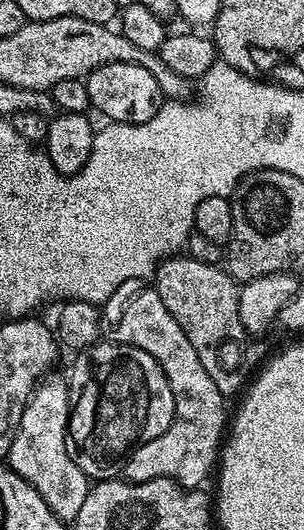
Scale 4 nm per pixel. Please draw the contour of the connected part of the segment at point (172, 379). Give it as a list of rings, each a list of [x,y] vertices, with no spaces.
[[[155,288],[141,290],[128,303],[127,333],[126,344],[153,355],[159,365],[161,377],[167,380],[167,385],[175,396],[175,418],[160,437],[148,436],[136,445],[127,462],[126,480],[148,481],[168,477],[185,489],[202,486],[202,481],[210,473],[212,476],[221,453],[221,442],[229,421],[229,413],[227,417],[223,410],[225,394],[213,387],[213,379],[209,379],[209,374],[205,372],[205,366],[201,364],[193,343],[189,343],[189,335],[185,335],[185,331],[181,331],[181,323],[177,323],[177,319],[169,315]]]

